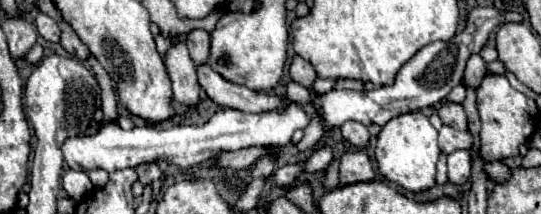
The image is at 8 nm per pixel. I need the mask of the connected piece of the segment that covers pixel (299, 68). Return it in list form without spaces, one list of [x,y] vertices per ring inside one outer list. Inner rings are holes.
[[[294,56],[292,64],[290,64],[290,76],[292,76],[294,82],[302,84],[308,90],[312,90],[312,84],[318,78],[318,74],[314,72],[314,66],[310,62],[306,62],[304,58],[300,58],[300,56]]]

